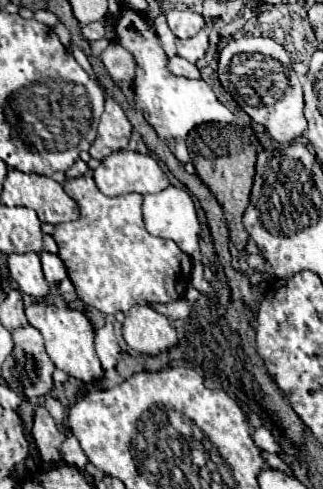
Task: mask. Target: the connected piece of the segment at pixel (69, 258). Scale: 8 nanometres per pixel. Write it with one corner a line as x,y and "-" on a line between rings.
82,175
76,179
66,179
64,191
78,203
80,207
80,219
72,223
60,223
56,225
54,239
58,243
58,257
64,261
68,269
68,277
72,279
78,297
102,311
102,313
126,313
132,305
156,305
156,303
172,303
178,301
188,283
192,273
192,259
174,243
166,241
162,237
154,237
146,231
144,219
142,219
142,195
128,193
118,197
106,197
96,187
92,175

